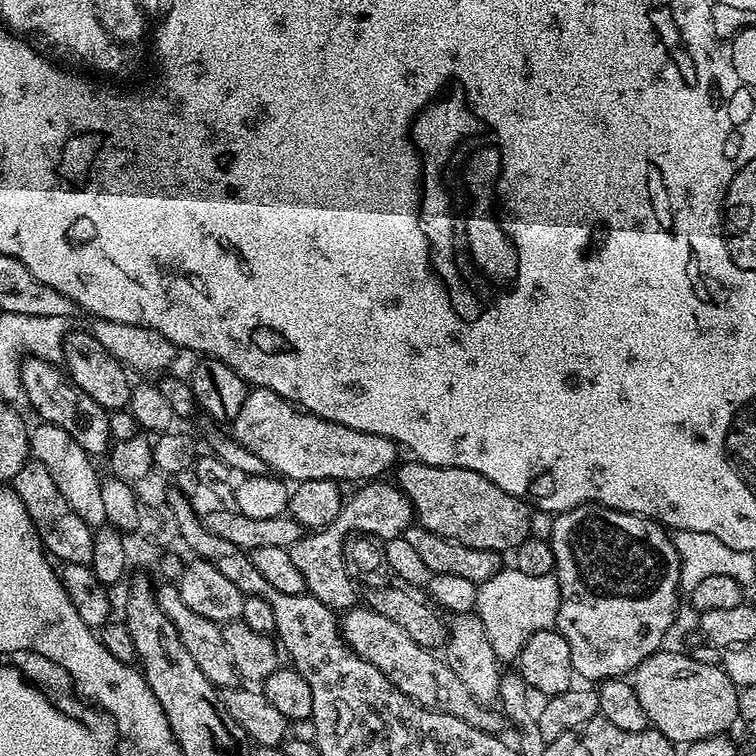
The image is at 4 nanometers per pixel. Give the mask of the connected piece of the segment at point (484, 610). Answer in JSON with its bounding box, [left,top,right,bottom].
[474,566,560,662]

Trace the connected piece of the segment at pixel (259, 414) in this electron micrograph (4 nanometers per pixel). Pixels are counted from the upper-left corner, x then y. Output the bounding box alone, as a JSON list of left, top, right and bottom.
[230,387,398,482]

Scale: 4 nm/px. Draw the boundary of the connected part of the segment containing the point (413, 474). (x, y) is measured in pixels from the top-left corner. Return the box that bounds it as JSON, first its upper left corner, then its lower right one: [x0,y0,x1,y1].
[394,458,532,554]

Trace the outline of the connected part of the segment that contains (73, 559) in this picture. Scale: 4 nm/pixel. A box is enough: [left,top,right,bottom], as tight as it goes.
[10,458,94,565]

